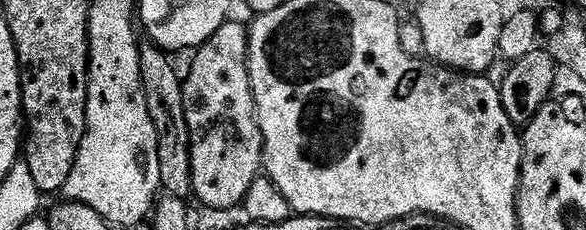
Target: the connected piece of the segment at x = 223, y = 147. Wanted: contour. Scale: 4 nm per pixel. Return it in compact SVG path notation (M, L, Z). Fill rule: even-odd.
M236 20L224 22L196 51L197 59L189 70L185 88L184 121L193 122L197 129L197 143L191 146L192 189L202 198L206 207L214 210L231 210L240 207L248 199L249 190L262 173L261 157L265 154L265 134L257 110L257 98L253 95L253 78L249 75L249 30Z

